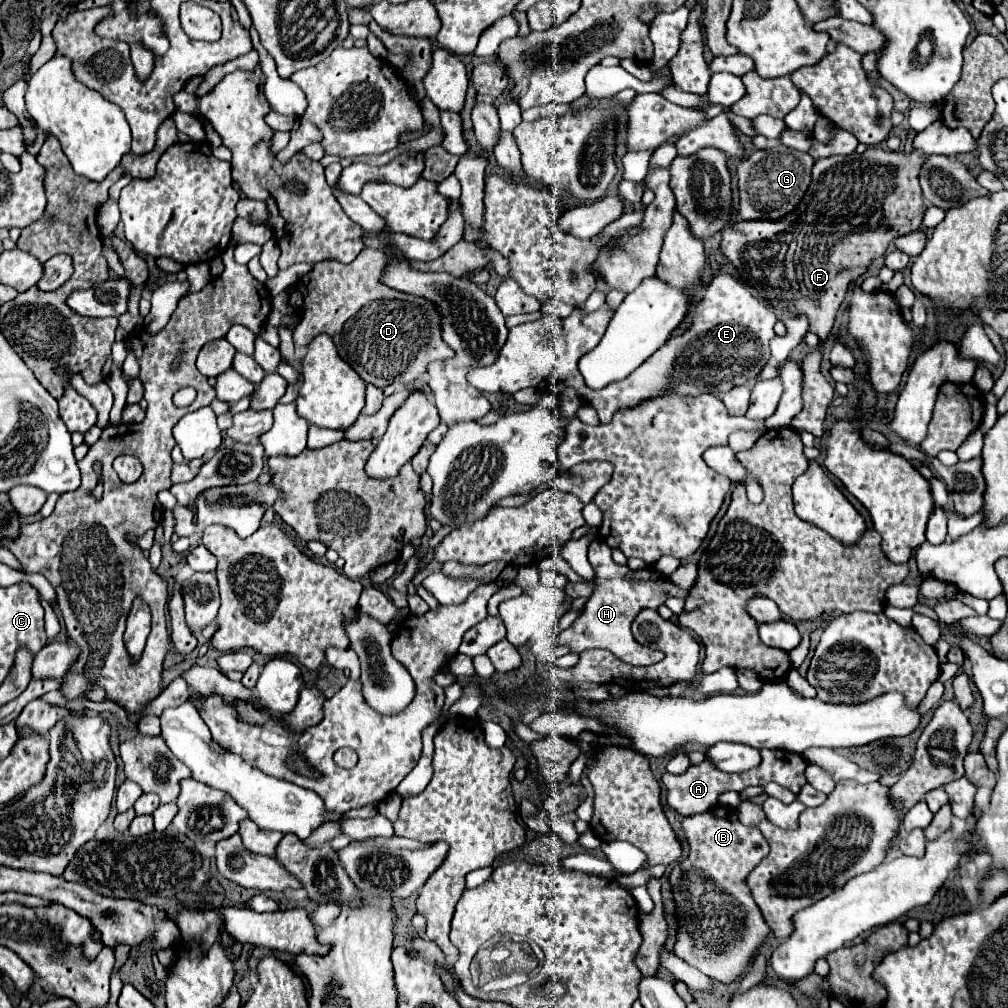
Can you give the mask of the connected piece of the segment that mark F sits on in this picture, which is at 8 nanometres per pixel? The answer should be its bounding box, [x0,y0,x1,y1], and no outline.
[719,145,927,341]

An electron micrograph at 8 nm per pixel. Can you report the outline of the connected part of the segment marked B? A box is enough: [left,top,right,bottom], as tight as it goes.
[671,805,769,983]

